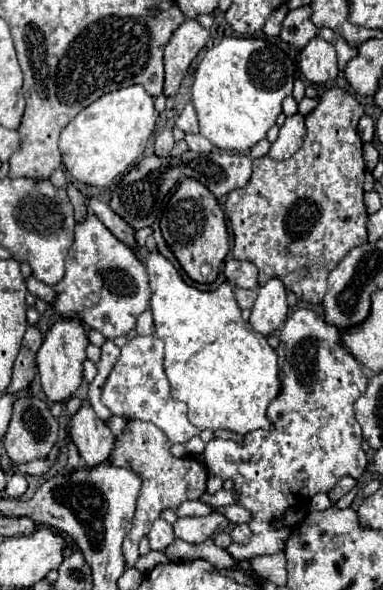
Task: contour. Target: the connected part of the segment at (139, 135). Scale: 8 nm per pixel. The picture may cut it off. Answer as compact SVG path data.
M131 85L111 91L85 107L61 133L59 151L73 179L93 187L109 187L113 179L125 173L143 157L149 137L155 129L153 97L143 85Z

